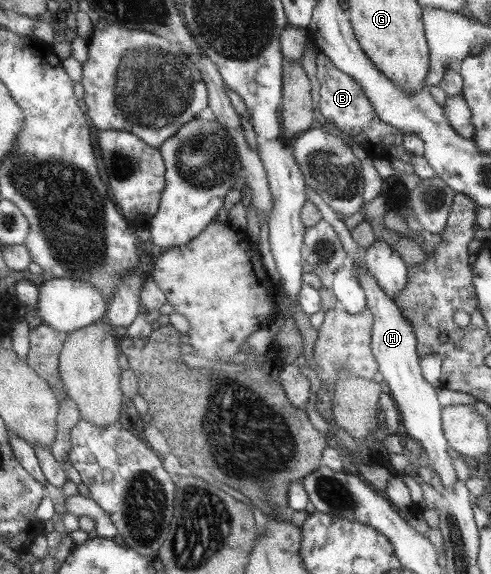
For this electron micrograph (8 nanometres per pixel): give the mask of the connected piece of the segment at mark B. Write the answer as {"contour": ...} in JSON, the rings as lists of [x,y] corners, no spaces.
{"contour":[[[318,52],[316,62],[316,76],[321,84],[320,95],[322,96],[319,107],[320,114],[328,123],[333,124],[340,132],[350,136],[373,159],[388,161],[395,158],[402,160],[402,162],[406,162],[414,168],[414,174],[419,176],[420,179],[435,177],[435,171],[430,167],[424,156],[416,158],[406,150],[403,145],[403,132],[399,128],[383,122],[376,115],[375,108],[368,95],[365,94],[363,87],[355,79],[338,69],[335,63],[322,53]]]}

